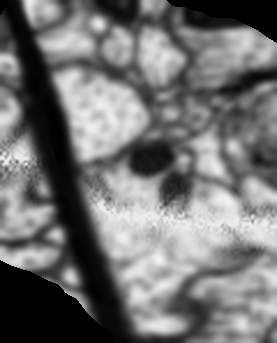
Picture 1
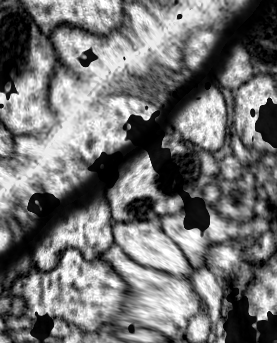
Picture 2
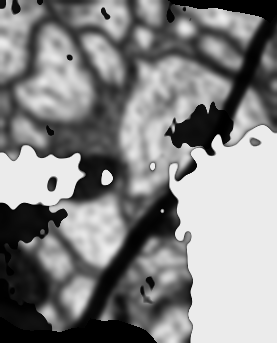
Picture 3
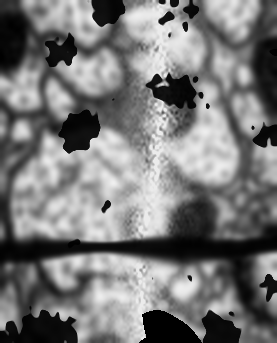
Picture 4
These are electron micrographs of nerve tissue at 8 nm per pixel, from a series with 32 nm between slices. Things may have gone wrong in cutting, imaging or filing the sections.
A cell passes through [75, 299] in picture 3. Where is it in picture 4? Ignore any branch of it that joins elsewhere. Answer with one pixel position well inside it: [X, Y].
[276, 159]

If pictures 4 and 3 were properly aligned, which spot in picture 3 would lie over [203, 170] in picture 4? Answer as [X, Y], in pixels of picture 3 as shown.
[111, 236]

